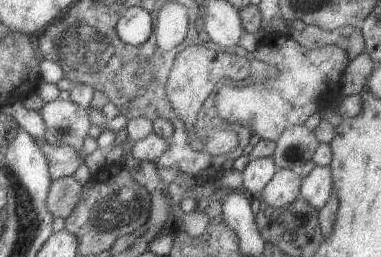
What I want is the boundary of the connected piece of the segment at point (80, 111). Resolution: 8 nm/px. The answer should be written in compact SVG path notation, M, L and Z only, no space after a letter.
M70 98L46 103L40 113L45 119L46 128L60 143L72 146L80 152L80 156L87 158L89 154L86 154L86 138L95 124L90 109Z

